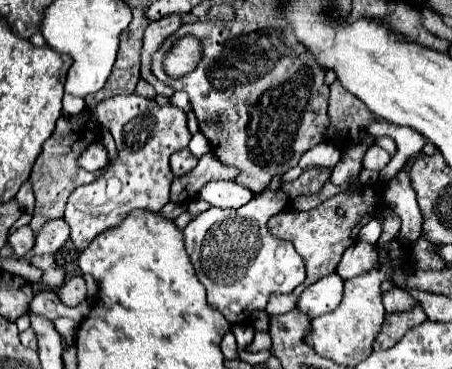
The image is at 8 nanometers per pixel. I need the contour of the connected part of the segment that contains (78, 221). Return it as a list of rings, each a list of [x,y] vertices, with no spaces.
[[[136,93],[110,97],[102,101],[94,113],[98,123],[110,129],[120,157],[118,161],[110,161],[104,177],[90,185],[76,187],[68,199],[64,221],[70,225],[70,239],[78,251],[86,249],[86,245],[90,245],[90,241],[104,229],[118,225],[132,209],[142,207],[148,211],[160,211],[170,201],[170,185],[174,181],[168,159],[172,153],[186,149],[192,137],[182,109],[174,111],[172,105],[160,107],[154,99]]]

